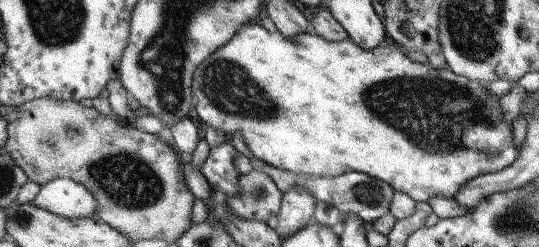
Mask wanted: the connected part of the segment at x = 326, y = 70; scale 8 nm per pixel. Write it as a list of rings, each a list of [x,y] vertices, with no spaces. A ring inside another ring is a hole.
[[[251,22],[250,24],[242,25],[242,28],[238,29],[233,39],[227,41],[223,47],[217,49],[217,51],[213,52],[209,57],[207,57],[206,60],[203,60],[202,63],[198,65],[195,76],[195,101],[198,101],[198,104],[195,106],[197,115],[199,115],[201,121],[203,121],[205,125],[208,125],[215,130],[221,129],[221,131],[226,133],[228,139],[233,137],[235,134],[241,133],[246,146],[249,148],[249,151],[251,151],[256,160],[260,161],[261,163],[264,162],[267,165],[273,165],[273,167],[277,167],[277,169],[291,171],[291,173],[297,173],[297,175],[303,175],[306,177],[323,176],[330,178],[342,176],[347,172],[363,172],[367,175],[370,175],[371,177],[388,183],[392,187],[393,191],[402,191],[403,193],[410,195],[417,203],[428,203],[428,201],[434,199],[434,197],[453,198],[455,195],[457,195],[457,193],[459,193],[459,191],[461,191],[463,185],[466,185],[467,182],[473,180],[474,177],[482,176],[483,174],[488,173],[495,173],[505,169],[507,166],[510,166],[514,163],[515,160],[518,159],[518,153],[521,152],[520,147],[516,149],[515,145],[513,144],[513,127],[504,120],[505,114],[502,113],[501,99],[499,99],[499,97],[495,94],[491,94],[490,91],[486,89],[485,85],[466,78],[465,76],[459,76],[450,68],[439,70],[431,67],[429,63],[414,62],[409,58],[409,56],[403,54],[399,50],[399,45],[389,41],[387,43],[381,44],[377,48],[365,49],[362,46],[357,45],[351,39],[340,42],[332,42],[324,37],[321,37],[317,33],[304,33],[303,35],[295,36],[294,38],[285,37],[279,30],[275,31],[274,33],[270,33],[267,31],[267,29],[265,29],[264,26]]]

